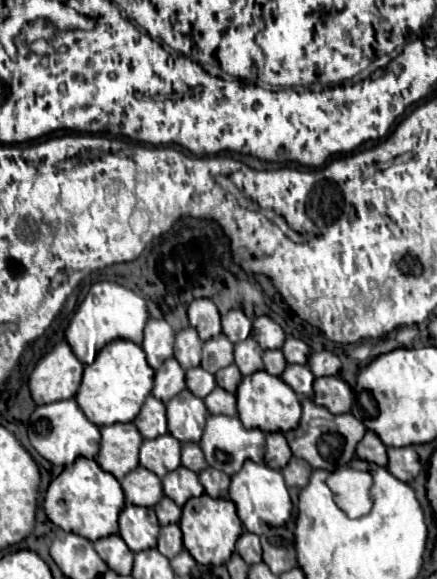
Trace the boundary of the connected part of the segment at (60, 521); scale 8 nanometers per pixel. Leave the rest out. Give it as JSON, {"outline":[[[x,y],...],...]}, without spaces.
{"outline":[[[77,458],[71,466],[65,466],[65,470],[49,484],[47,494],[45,494],[45,514],[49,520],[63,528],[65,532],[75,532],[81,534],[83,538],[89,538],[91,542],[117,534],[119,532],[119,512],[123,510],[125,498],[121,484],[113,474],[101,470],[101,466],[95,460],[87,458]]]}

